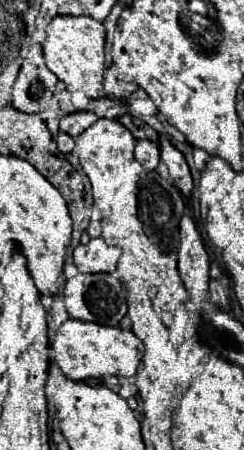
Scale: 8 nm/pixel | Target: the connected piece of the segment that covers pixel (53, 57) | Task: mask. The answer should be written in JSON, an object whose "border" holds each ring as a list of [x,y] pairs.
{"border":[[[56,17],[48,25],[48,39],[44,43],[46,67],[58,77],[68,93],[82,91],[90,99],[102,99],[104,71],[106,71],[106,29],[92,17]]]}

